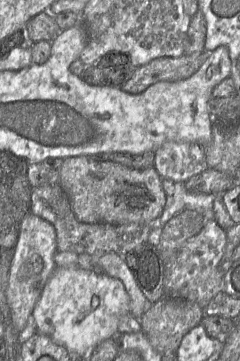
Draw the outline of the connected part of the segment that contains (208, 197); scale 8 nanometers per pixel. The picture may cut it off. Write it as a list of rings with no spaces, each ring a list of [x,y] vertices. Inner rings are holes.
[[[162,179],[166,202],[161,215],[151,227],[163,227],[167,221],[183,210],[203,209],[213,211],[215,194],[190,192],[185,188],[184,182]]]

